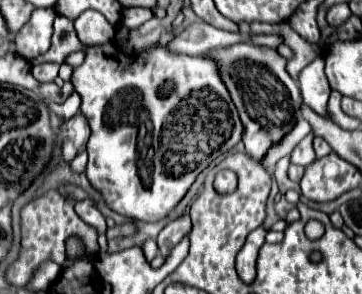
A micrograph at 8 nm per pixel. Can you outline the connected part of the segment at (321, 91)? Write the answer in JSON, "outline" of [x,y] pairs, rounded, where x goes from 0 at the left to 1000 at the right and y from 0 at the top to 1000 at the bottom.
{"outline":[[[878,187],[856,221],[840,228],[840,241],[823,262],[823,282],[829,282],[840,350],[901,398],[901,350],[906,350],[917,303],[901,276],[901,255],[895,255],[890,187]]]}

